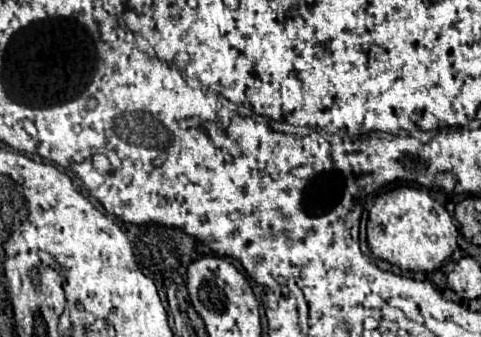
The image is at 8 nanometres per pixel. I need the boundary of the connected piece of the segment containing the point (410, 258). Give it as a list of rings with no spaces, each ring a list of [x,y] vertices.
[[[397,187],[389,193],[377,197],[373,207],[369,209],[367,221],[367,243],[377,259],[383,259],[391,265],[397,265],[403,271],[435,271],[451,257],[451,245],[457,245],[459,233],[447,209],[431,199],[425,191],[417,187]]]

